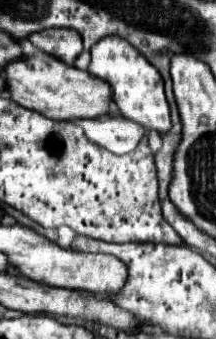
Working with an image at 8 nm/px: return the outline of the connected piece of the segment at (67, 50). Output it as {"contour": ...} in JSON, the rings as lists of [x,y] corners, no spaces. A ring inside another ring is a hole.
{"contour":[[[45,29],[45,31],[37,31],[37,33],[29,35],[29,41],[37,49],[59,57],[67,65],[73,65],[75,57],[83,51],[81,35],[77,31],[73,31],[73,29]]]}

